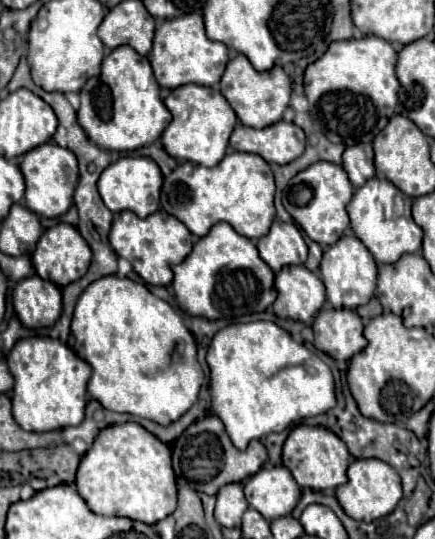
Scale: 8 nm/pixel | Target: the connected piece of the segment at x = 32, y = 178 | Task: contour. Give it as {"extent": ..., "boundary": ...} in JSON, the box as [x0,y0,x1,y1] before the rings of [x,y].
{"extent":[20,142,78,218],"boundary":[[[46,142],[24,154],[20,170],[26,180],[24,204],[28,210],[46,218],[56,218],[68,212],[68,208],[72,206],[72,194],[78,184],[78,164],[70,150],[60,148],[54,142]]]}

